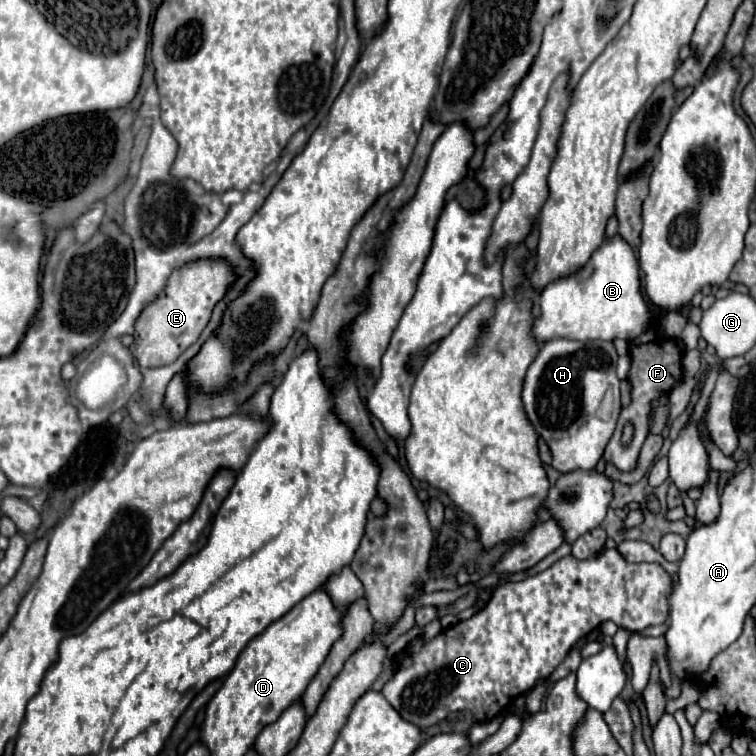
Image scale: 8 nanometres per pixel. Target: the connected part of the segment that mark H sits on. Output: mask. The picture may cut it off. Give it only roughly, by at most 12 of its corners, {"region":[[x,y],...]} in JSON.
{"region":[[603,340],[543,344],[523,382],[555,470],[593,470],[621,410]]}

